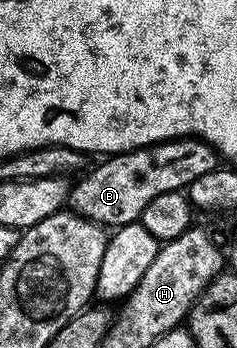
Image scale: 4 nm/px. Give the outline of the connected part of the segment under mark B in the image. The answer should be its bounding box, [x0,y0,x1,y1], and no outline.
[69,139,221,229]

